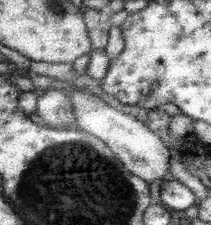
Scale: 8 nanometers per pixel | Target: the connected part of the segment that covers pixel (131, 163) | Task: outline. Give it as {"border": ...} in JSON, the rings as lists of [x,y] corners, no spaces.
{"border":[[[72,88],[67,92],[74,103],[77,124],[80,129],[90,132],[104,140],[129,168],[129,172],[142,178],[146,183],[152,184],[156,180],[164,184],[164,176],[170,173],[170,148],[164,143],[162,137],[157,135],[146,123],[139,121],[130,114],[116,110],[116,106],[106,104],[104,100],[92,94],[88,90]]]}

